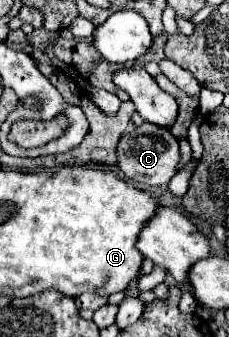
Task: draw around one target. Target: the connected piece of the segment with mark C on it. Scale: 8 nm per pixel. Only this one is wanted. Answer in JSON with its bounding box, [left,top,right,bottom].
[117,122,181,186]

